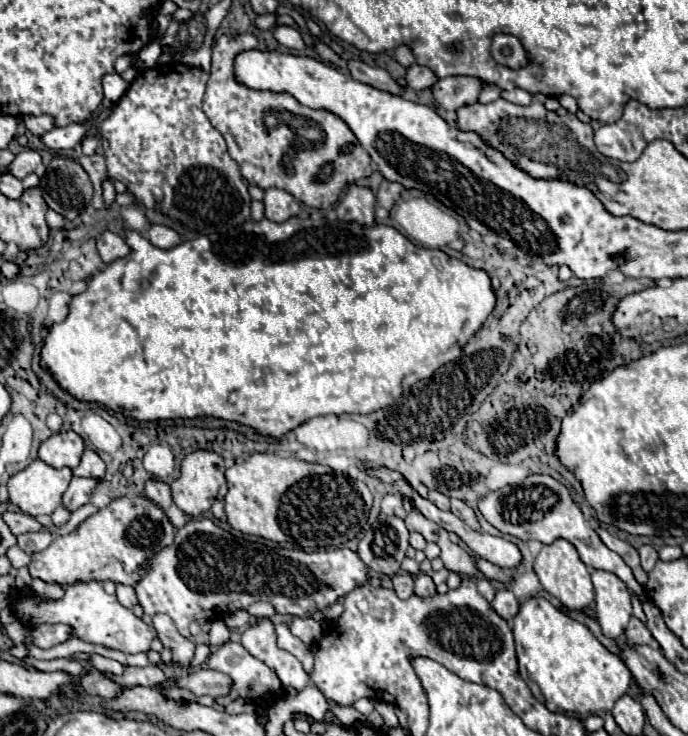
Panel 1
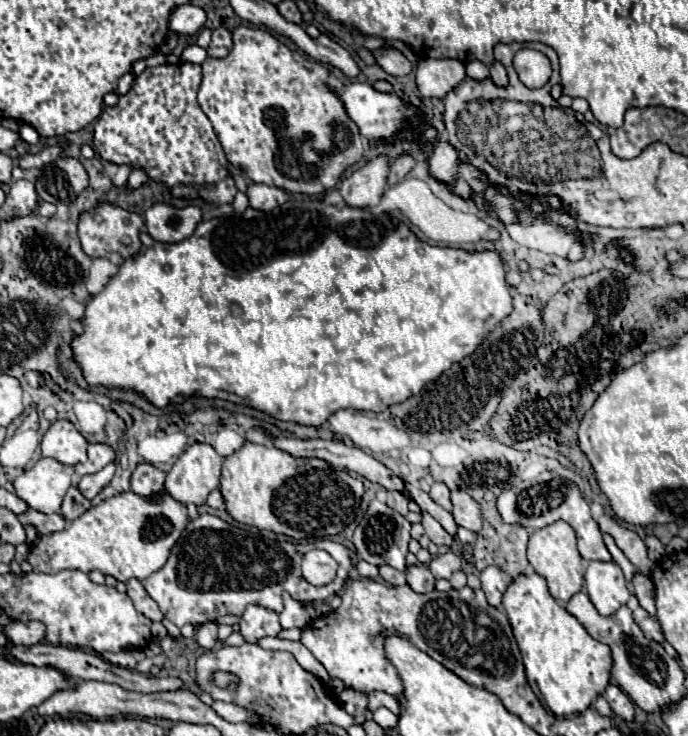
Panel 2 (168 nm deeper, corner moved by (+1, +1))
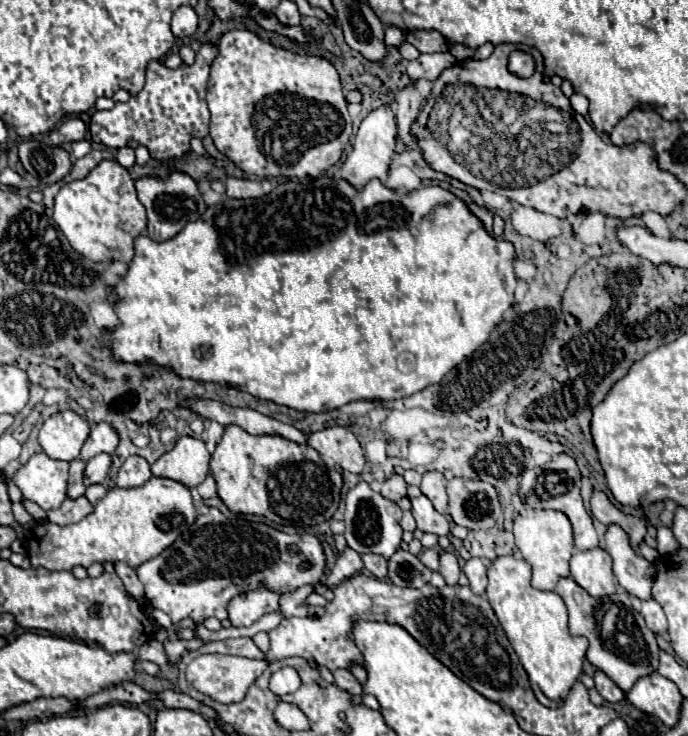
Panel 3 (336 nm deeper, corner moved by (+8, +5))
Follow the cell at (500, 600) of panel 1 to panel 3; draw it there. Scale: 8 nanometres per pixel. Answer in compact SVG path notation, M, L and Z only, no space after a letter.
M471 558L465 562L463 566L463 572L467 574L469 578L469 586L475 594L483 596L485 594L485 588L487 588L487 566L483 564L481 558Z

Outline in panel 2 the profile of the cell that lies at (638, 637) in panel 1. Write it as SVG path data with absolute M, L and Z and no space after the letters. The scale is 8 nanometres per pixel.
M635 595L630 596L627 605L632 610L636 622L640 624L644 636L650 638L650 640L656 640L656 642L664 642L664 634L662 634L662 630L660 630L658 618L656 618L656 616L650 616L650 614L640 606Z

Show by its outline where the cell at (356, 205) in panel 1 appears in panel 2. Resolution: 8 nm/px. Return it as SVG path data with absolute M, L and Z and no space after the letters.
M376 156L368 160L362 168L354 170L348 178L340 182L344 202L356 208L374 208L388 186L388 170L388 156Z

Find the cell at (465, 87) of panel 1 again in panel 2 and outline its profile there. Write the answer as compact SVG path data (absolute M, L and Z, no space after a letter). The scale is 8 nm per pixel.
M422 58L416 68L416 86L426 98L444 98L466 78L460 60L434 60Z

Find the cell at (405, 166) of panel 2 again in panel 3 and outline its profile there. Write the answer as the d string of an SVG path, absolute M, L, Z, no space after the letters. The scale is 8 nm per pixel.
M403 88L401 92L395 92L397 100L397 110L395 110L395 120L397 120L397 140L399 144L405 146L405 150L415 150L417 148L417 138L411 134L411 124L415 122L417 114L421 112L419 104L419 94L415 88Z

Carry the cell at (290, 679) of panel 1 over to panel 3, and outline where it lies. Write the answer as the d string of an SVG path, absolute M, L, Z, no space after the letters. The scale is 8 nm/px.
M259 588L259 592L249 592L237 596L229 604L229 620L233 626L251 626L265 614L271 614L279 608L279 594Z

